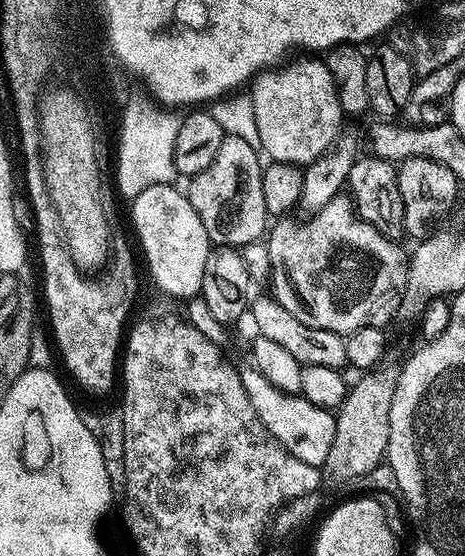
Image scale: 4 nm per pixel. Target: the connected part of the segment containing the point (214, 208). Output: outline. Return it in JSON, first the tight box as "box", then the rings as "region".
{"box":[185,135,269,250],"region":[[[224,135],[221,150],[217,150],[217,158],[213,158],[213,162],[209,162],[209,166],[205,166],[201,174],[190,177],[188,184],[191,185],[185,192],[185,199],[193,206],[193,210],[197,210],[197,218],[201,218],[201,226],[205,226],[212,245],[239,250],[249,242],[264,239],[269,228],[265,197],[261,190],[264,167],[260,153],[249,146],[249,142],[245,142],[242,138]]]}

